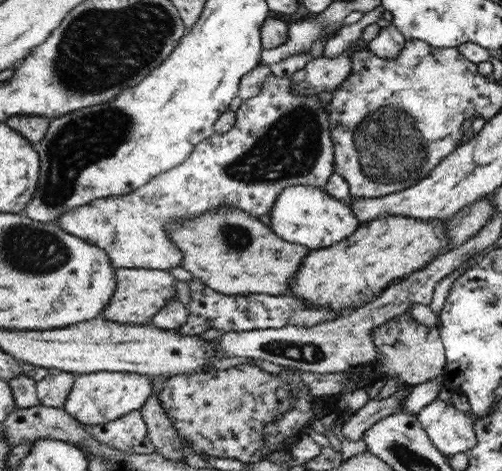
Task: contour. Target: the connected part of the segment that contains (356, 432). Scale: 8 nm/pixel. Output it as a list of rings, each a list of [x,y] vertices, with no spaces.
[[[402,384],[402,386],[399,386],[398,391],[389,398],[377,401],[372,400],[362,406],[350,416],[350,419],[344,422],[342,428],[340,428],[342,435],[352,440],[360,439],[373,424],[376,424],[385,416],[394,414],[396,410],[400,410],[399,401],[402,397],[408,395],[408,392],[404,393],[402,388],[407,388],[410,391],[408,384]]]

